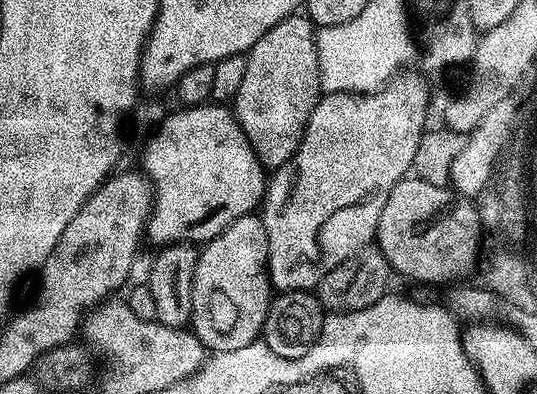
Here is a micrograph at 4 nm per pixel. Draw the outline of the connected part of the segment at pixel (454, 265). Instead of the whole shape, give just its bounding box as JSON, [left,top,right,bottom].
[374,175,482,281]

